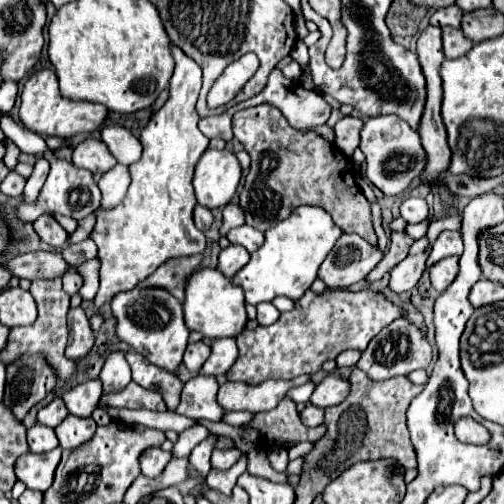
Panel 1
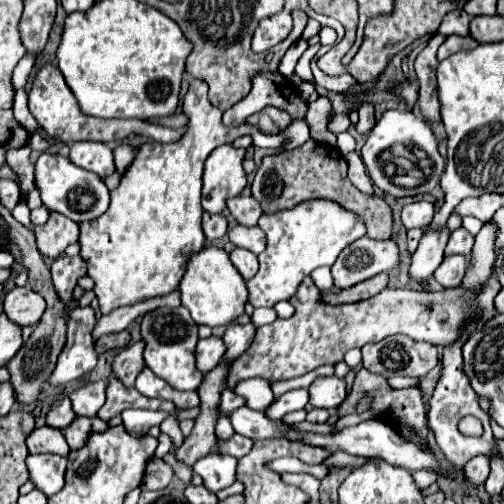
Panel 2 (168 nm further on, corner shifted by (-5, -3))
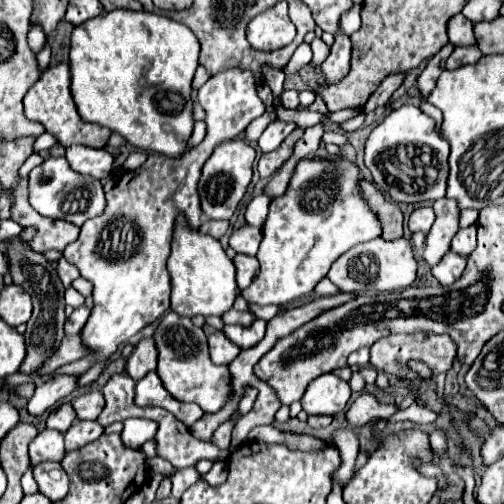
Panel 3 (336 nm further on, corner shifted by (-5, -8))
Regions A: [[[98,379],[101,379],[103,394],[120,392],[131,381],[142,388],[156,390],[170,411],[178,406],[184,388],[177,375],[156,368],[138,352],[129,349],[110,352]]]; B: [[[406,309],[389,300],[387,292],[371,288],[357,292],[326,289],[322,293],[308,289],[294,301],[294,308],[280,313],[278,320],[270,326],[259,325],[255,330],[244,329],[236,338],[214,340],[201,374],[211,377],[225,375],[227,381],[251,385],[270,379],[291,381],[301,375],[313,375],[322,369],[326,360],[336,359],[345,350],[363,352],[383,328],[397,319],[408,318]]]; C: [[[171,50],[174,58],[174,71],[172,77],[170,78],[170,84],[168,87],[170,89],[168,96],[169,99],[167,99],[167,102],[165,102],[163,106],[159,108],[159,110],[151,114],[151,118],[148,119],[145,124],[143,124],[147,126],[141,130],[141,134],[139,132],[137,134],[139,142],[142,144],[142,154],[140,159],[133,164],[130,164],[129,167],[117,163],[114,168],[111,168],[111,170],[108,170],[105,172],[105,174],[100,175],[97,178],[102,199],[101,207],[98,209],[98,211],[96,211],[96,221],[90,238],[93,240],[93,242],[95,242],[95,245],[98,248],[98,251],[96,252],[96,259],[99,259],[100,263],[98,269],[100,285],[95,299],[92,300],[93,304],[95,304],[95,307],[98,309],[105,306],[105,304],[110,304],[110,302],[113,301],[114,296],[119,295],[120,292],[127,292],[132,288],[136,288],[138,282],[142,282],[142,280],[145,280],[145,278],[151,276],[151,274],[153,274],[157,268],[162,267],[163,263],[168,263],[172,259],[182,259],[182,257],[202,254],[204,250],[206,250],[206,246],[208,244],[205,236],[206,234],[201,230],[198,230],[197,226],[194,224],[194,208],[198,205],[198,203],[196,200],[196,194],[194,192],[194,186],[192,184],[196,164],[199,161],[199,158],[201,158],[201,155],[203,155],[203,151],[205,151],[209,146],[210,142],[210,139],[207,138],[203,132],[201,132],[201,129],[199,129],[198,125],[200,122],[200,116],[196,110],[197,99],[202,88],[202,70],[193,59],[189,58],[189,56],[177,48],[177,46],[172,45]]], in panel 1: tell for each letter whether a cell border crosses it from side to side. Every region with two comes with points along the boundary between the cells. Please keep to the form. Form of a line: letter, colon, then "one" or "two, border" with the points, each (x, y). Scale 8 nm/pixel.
A: two, border (126, 350), (125, 359), (128, 363), (132, 380)
B: two, border (236, 338), (237, 357), (225, 374)
C: two, border (128, 167), (130, 182), (125, 195), (118, 204), (100, 209)

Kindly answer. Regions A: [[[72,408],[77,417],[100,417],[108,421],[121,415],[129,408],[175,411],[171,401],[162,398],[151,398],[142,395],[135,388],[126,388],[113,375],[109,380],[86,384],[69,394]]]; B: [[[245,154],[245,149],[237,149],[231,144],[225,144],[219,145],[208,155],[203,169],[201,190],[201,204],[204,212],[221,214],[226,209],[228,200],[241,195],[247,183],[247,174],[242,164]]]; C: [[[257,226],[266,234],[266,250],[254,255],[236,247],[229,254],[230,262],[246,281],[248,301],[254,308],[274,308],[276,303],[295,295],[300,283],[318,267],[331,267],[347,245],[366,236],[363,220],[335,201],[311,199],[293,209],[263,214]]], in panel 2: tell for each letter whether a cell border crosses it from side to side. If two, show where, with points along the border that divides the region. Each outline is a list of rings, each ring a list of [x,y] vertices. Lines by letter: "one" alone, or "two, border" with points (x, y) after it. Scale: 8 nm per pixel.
A: two, border (108, 381), (104, 391), (105, 401), (97, 411), (97, 416)
B: one
C: two, border (257, 256), (257, 270), (246, 281)

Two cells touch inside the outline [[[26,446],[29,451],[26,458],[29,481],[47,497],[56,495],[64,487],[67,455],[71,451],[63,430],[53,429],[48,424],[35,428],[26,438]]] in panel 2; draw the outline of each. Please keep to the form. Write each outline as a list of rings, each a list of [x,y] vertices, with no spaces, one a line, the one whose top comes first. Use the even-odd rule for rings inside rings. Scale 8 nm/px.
[[[48,424],[35,428],[32,434],[26,438],[26,446],[29,454],[32,455],[53,453],[67,457],[71,451],[66,444],[63,430],[53,429]]]
[[[53,453],[29,454],[26,458],[29,481],[50,498],[64,487],[67,464],[67,457]]]

